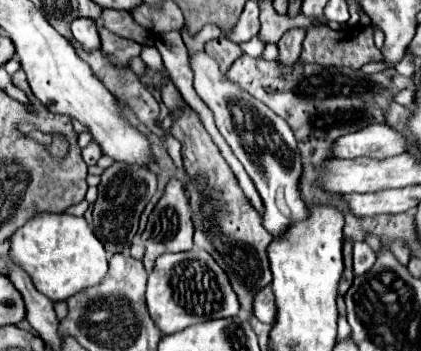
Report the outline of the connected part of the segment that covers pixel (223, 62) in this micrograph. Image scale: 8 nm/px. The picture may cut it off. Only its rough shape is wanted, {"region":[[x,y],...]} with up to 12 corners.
{"region":[[225,36],[209,40],[205,52],[223,74],[243,54]]}

